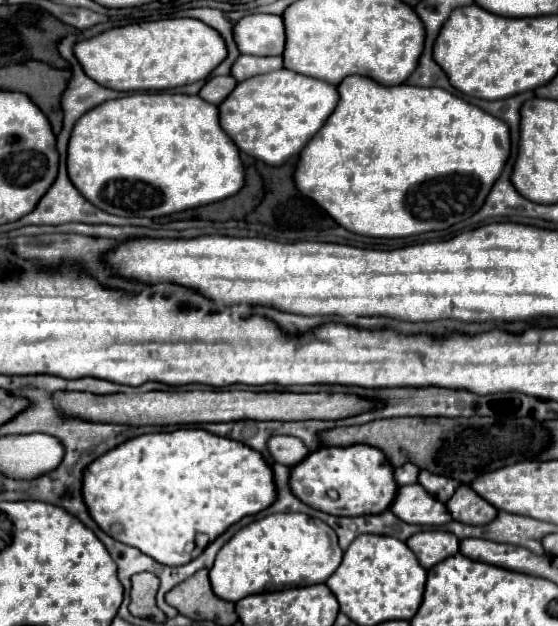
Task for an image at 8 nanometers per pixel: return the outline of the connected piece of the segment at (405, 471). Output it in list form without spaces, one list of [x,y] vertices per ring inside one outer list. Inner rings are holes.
[[[407,462],[407,464],[399,466],[399,468],[395,468],[393,474],[395,474],[395,482],[403,482],[403,484],[399,484],[399,486],[415,484],[415,482],[417,482],[417,474],[419,474],[419,468],[417,468],[415,464]]]

